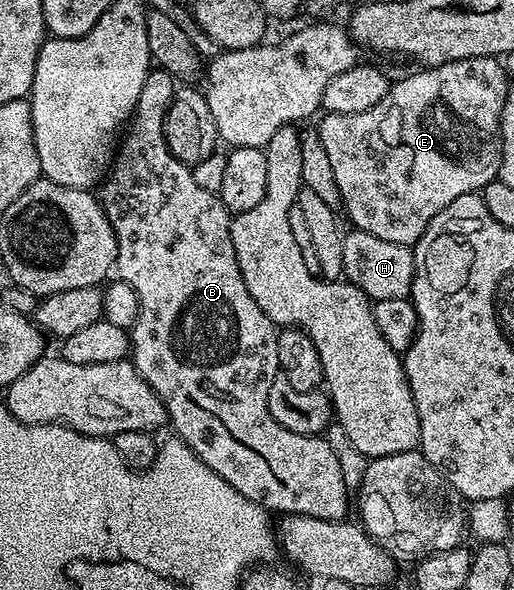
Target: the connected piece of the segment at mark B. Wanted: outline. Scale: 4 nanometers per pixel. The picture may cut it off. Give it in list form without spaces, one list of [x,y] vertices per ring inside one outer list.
[[[154,70],[147,76],[144,90],[140,90],[140,98],[134,107],[132,119],[125,129],[124,139],[117,149],[113,165],[100,185],[100,203],[106,212],[106,217],[118,243],[117,279],[134,287],[138,295],[138,320],[132,329],[132,363],[134,369],[141,374],[144,382],[148,382],[148,386],[152,386],[152,390],[164,402],[169,423],[171,425],[174,423],[174,428],[178,431],[175,432],[177,439],[185,442],[212,471],[225,478],[233,488],[240,490],[240,494],[244,494],[249,500],[255,500],[257,504],[261,504],[267,510],[273,510],[275,513],[278,511],[278,514],[311,516],[325,520],[347,519],[346,476],[342,473],[342,464],[338,461],[333,446],[328,441],[322,440],[326,438],[321,435],[296,434],[292,430],[280,426],[280,422],[276,422],[276,418],[272,418],[268,406],[268,390],[271,379],[279,375],[280,372],[278,366],[279,329],[267,318],[264,310],[260,310],[260,306],[252,298],[252,294],[244,282],[236,258],[236,250],[232,244],[231,213],[215,193],[199,186],[193,171],[187,165],[181,164],[170,153],[170,147],[166,144],[164,122],[166,121],[166,111],[170,109],[170,104],[174,101],[175,91],[176,80],[169,72]]]

